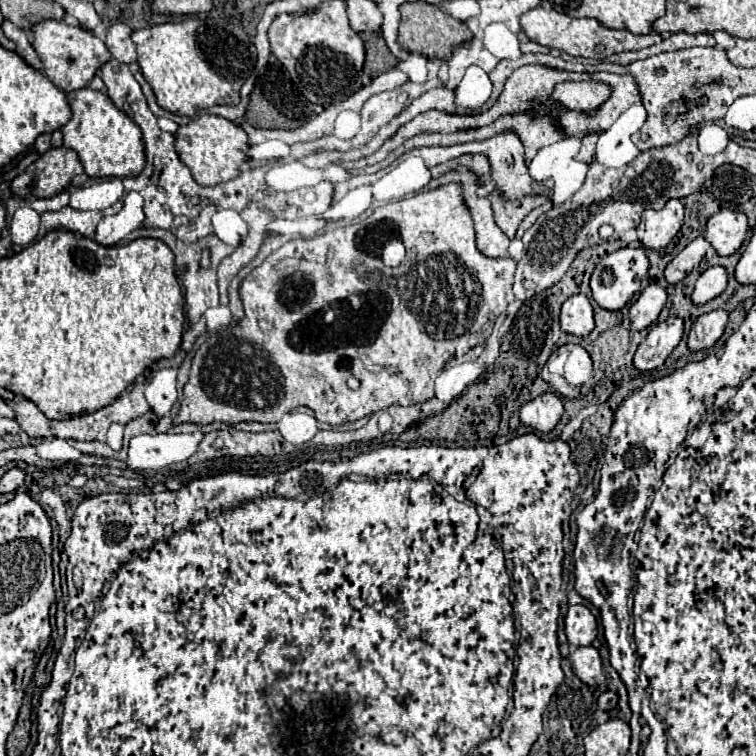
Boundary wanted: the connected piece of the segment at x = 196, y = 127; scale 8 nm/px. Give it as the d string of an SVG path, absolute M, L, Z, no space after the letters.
M202 114L198 120L190 120L188 124L180 126L174 138L176 138L174 148L178 158L190 168L192 178L202 186L214 186L236 178L240 172L240 164L246 162L248 136L240 126L236 126L226 118Z

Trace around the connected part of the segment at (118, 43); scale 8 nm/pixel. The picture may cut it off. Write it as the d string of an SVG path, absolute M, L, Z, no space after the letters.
M114 22L114 24L108 28L106 40L104 40L106 46L108 46L108 50L110 50L110 54L112 54L116 60L124 62L124 64L136 62L136 44L132 42L130 34L132 34L132 30L130 30L126 24Z

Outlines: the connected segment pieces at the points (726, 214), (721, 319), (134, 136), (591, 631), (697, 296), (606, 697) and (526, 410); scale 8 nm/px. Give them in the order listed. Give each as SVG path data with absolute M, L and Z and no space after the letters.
M728 208L714 214L706 224L706 240L716 248L720 256L734 254L744 242L746 232L748 232L746 214Z
M722 308L712 310L708 314L702 314L694 322L694 326L690 328L688 348L694 350L694 352L698 352L698 350L714 346L714 342L724 334L726 322L728 322L728 312L724 312Z
M80 88L66 92L66 98L72 108L72 118L60 128L64 134L64 146L78 152L86 174L92 178L138 176L144 168L144 142L140 128L100 90Z
M582 604L570 606L564 620L564 632L570 646L576 646L576 648L590 646L598 634L598 624L594 614Z
M712 266L706 272L700 274L696 280L696 288L692 292L692 302L694 304L706 304L720 296L726 290L728 284L728 272L722 266Z
M609 690L602 693L597 700L598 709L602 711L610 711L617 704L618 704L618 694L616 694L616 692Z
M546 392L522 406L520 422L534 430L550 432L560 422L562 414L564 414L562 398L556 392Z

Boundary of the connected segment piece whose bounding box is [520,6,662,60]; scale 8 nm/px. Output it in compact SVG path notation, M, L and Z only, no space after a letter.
M542 6L526 12L520 18L520 26L532 42L538 42L546 48L558 48L562 52L568 52L570 56L596 58L596 60L604 60L604 58L608 58L616 52L624 52L624 50L642 50L646 46L658 44L662 40L662 36L656 32L640 36L640 34L632 34L628 30L612 30L612 28L602 26L594 18L570 18L566 14L560 14L556 10L546 10Z

